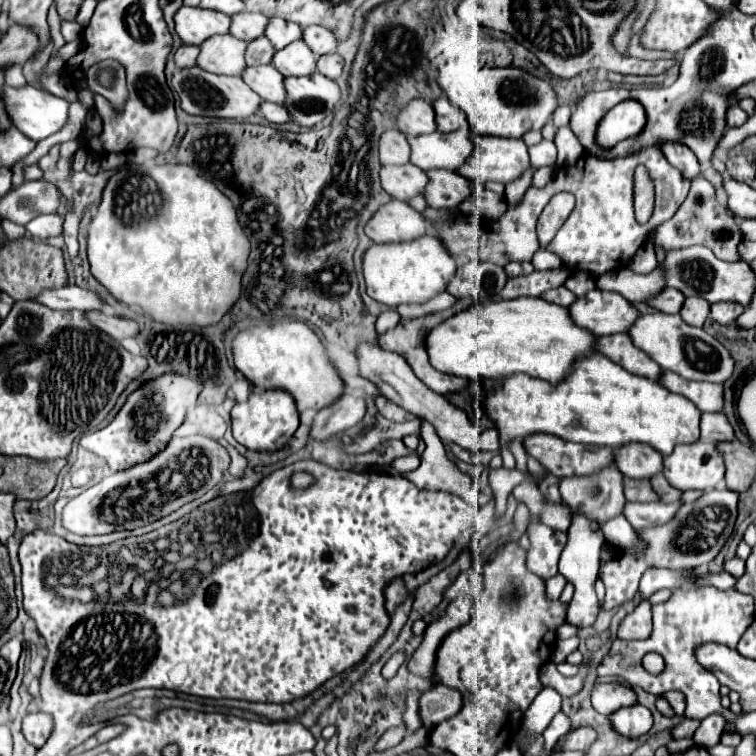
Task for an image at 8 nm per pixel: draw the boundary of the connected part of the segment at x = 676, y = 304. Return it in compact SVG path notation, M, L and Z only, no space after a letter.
M665 287L663 291L659 291L655 297L651 297L651 301L645 301L647 305L651 305L655 311L663 311L663 313L679 313L681 305L685 301L685 295L677 289Z

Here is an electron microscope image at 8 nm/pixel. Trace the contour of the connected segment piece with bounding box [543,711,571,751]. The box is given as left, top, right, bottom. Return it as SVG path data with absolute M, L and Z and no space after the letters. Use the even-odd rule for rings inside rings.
M559 711L559 713L553 717L553 721L549 723L549 727L543 731L547 749L551 751L553 745L557 743L557 739L559 739L561 735L565 735L569 729L571 729L571 719L569 719L569 715L565 715L563 711Z

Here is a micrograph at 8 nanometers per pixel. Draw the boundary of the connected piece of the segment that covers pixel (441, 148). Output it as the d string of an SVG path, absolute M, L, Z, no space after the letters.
M459 129L453 133L427 133L419 137L407 137L411 145L411 163L423 171L429 169L451 169L461 167L473 153L471 133Z

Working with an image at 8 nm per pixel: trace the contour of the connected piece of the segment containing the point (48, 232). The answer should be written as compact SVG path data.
M39 215L37 217L37 233L29 233L37 239L49 239L63 233L63 217L61 215Z

